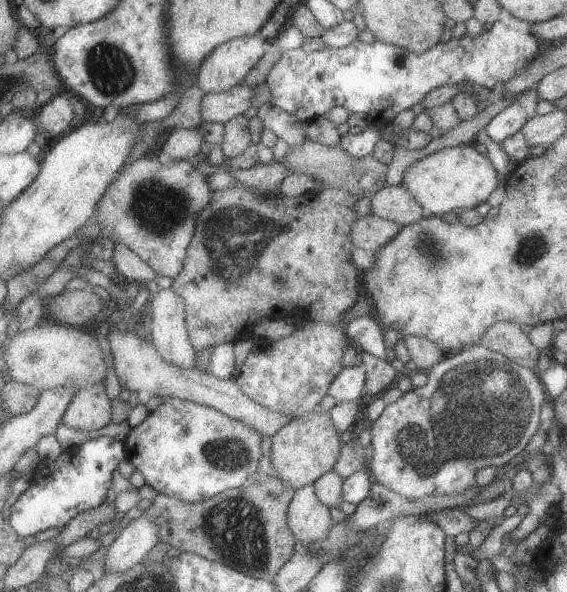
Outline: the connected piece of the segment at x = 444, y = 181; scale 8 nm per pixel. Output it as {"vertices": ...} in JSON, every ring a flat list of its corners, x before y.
{"vertices":[[462,144,444,148,424,159,415,161,407,168,403,184,412,191,427,215,446,215,454,209,476,208,490,197,498,185,494,165,480,155,474,145]]}

